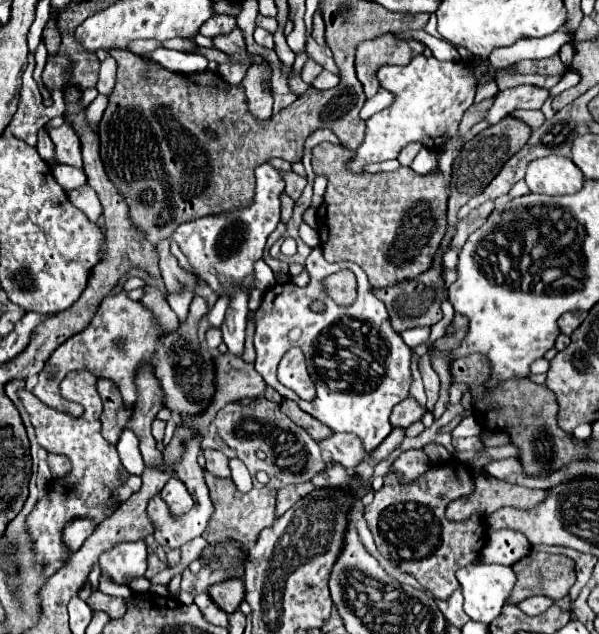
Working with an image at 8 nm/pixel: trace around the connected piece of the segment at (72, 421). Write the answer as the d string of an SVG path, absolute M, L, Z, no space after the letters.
M70 371L60 383L60 395L72 403L80 403L84 407L84 413L80 417L72 417L64 415L62 411L52 411L52 407L40 403L40 399L32 395L30 387L20 389L20 401L30 413L30 421L36 429L36 439L40 447L44 447L48 453L64 455L72 463L70 473L50 483L48 493L38 499L26 519L26 531L32 539L34 563L40 565L62 561L68 555L68 545L62 539L68 523L72 523L74 519L90 519L98 525L108 519L108 515L114 515L114 511L118 509L118 501L114 501L114 491L124 485L120 479L122 463L116 445L108 443L100 435L102 399L96 391L96 375L92 375L90 371Z

